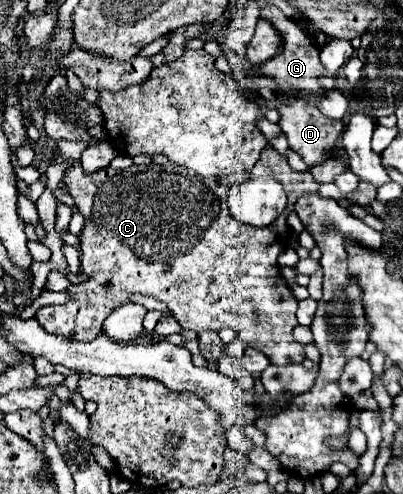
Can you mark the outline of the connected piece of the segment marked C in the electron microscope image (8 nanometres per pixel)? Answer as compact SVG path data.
M77 162L65 172L63 182L69 186L77 210L85 216L79 248L81 268L85 264L87 280L67 290L71 302L37 310L37 320L49 334L59 334L77 342L95 340L109 312L131 302L131 294L143 294L165 302L183 330L219 332L221 328L233 328L241 340L267 354L275 366L301 364L305 360L303 344L297 344L291 334L297 326L297 300L277 264L283 252L283 240L267 240L261 236L263 232L259 228L233 220L227 206L227 176L203 178L171 162L165 166L133 164L125 170L107 166L95 174L83 174Z

